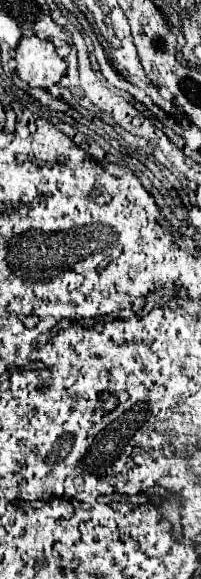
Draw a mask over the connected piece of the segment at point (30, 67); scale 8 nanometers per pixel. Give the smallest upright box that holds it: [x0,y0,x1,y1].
[16,36,66,88]

